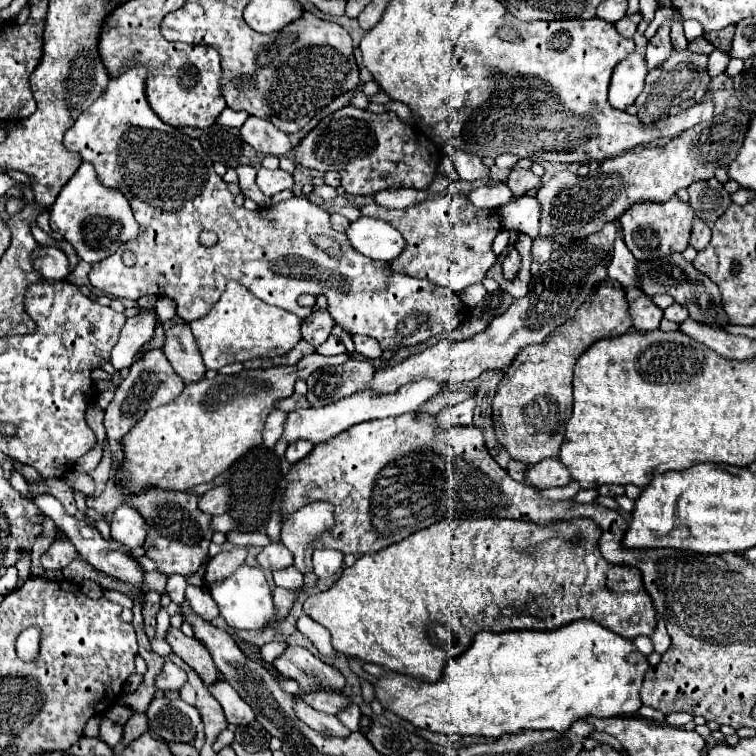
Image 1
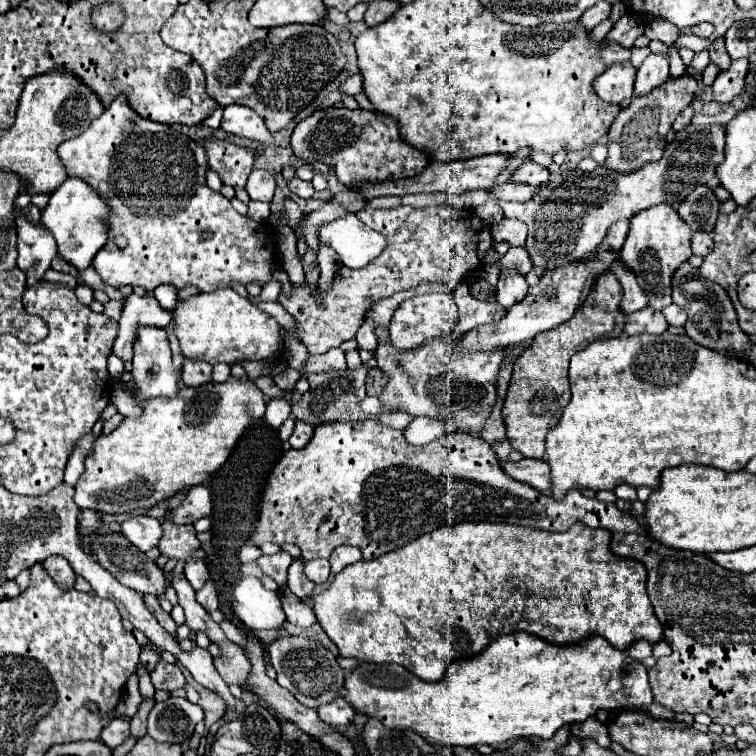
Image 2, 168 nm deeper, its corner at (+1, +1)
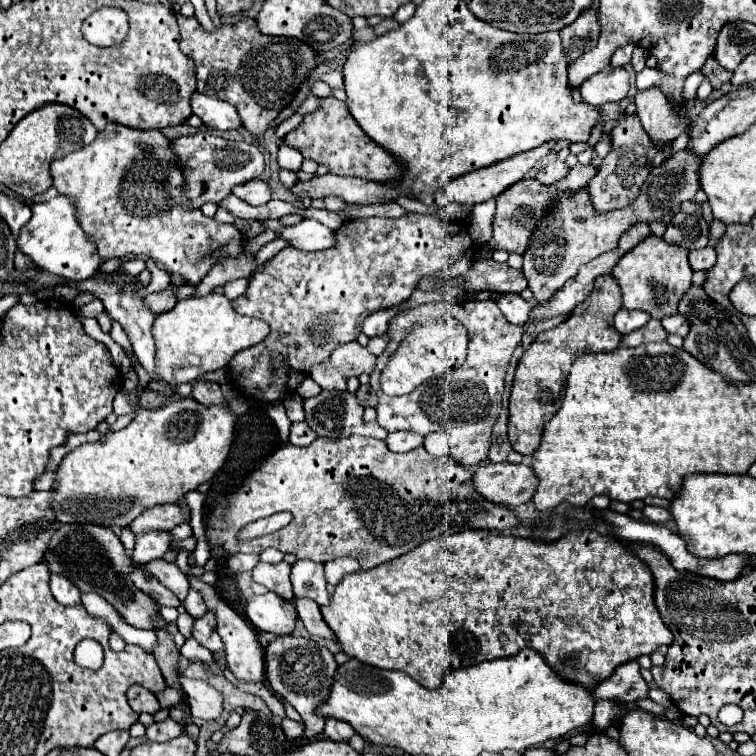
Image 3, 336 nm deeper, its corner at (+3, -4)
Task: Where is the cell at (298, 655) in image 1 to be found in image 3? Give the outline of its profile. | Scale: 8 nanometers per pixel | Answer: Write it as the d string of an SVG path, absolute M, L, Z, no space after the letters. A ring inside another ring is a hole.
M284 635L284 637L276 637L266 647L266 679L272 691L282 695L286 701L290 701L292 707L300 713L306 725L304 737L316 737L324 731L324 715L320 715L318 709L320 705L326 703L330 695L336 669L338 665L334 661L334 655L312 639L306 641L304 637Z

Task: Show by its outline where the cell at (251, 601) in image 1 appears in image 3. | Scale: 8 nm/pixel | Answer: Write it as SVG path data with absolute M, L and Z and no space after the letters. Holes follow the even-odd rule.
M272 591L252 595L244 605L244 613L258 631L268 631L274 635L288 635L296 623L294 603L280 599Z

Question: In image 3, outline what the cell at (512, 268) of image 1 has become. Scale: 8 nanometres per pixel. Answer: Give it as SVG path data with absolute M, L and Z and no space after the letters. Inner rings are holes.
M502 293L496 303L510 323L524 325L528 321L528 311L532 309L532 305L524 301L518 293Z

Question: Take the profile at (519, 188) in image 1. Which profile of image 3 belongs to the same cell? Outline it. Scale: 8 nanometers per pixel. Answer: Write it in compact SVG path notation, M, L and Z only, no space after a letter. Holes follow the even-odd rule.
M554 161L554 163L548 163L544 165L542 169L538 169L538 173L534 175L534 179L542 185L552 185L560 179L564 179L568 175L568 167L564 161Z

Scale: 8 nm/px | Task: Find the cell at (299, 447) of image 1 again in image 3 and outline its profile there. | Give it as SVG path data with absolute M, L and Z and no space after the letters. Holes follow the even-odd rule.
M302 421L302 423L292 423L292 429L290 429L290 443L292 445L298 445L298 447L306 447L310 445L318 435Z

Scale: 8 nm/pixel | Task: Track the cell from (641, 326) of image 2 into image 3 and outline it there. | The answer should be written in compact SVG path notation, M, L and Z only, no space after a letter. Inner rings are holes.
M650 319L644 327L624 335L622 345L624 347L638 347L638 345L644 345L650 341L666 341L666 337L668 337L668 331L664 331L662 323L658 319Z

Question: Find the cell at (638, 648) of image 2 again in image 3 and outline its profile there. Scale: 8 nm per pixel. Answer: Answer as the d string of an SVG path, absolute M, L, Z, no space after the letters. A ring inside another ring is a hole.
M636 661L624 663L614 675L604 679L594 687L596 699L622 699L626 703L636 703L648 695L648 685L640 675L640 665Z

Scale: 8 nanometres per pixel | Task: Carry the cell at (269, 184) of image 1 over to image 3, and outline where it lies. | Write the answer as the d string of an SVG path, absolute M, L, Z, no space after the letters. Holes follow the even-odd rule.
M252 179L248 183L242 183L240 187L236 187L234 195L240 197L242 201L246 201L248 205L264 205L272 199L272 191L270 191L268 183L260 181L260 179Z

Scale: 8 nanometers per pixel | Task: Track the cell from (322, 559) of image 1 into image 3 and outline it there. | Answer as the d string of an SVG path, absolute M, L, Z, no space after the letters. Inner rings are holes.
M298 559L292 565L290 581L296 597L310 597L318 605L328 605L328 591L324 579L324 565L308 559Z

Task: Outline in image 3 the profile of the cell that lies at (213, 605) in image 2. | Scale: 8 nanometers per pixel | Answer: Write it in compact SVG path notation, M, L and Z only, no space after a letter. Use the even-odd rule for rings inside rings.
M206 611L200 619L194 621L194 629L192 629L192 637L206 649L210 649L212 653L222 651L222 639L216 633L216 615L212 611Z

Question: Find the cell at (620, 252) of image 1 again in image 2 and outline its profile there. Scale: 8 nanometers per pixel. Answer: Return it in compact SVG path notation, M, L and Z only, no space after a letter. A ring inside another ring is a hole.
M616 260L616 262L610 266L610 270L618 276L618 280L622 282L622 288L624 288L624 298L622 298L620 310L622 310L624 314L632 314L632 312L636 312L636 310L646 308L646 306L648 306L648 298L646 298L646 294L640 290L634 274L632 274L626 266L622 266L620 260Z

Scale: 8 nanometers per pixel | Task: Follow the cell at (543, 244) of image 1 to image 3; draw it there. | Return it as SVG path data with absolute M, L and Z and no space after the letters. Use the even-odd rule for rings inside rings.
M406 213L404 217L398 219L384 219L384 217L370 217L370 219L352 219L344 221L338 229L338 247L328 249L328 251L316 251L308 253L296 247L286 247L278 255L274 255L262 271L254 271L250 275L250 285L248 291L232 301L234 309L240 315L250 315L250 317L260 317L268 321L270 333L266 341L258 343L256 347L250 347L248 351L240 351L232 363L228 365L230 371L234 369L236 373L230 373L230 385L240 393L252 395L262 401L278 401L284 395L292 393L298 383L296 375L308 375L310 367L328 359L328 355L350 341L356 341L360 335L362 321L386 307L394 307L404 303L412 295L412 291L418 289L430 289L430 287L440 287L444 289L450 281L448 271L450 269L452 277L462 275L466 279L466 291L496 291L496 293L520 293L526 289L526 279L520 269L510 267L508 263L496 263L494 259L480 259L474 261L474 241L470 239L468 231L456 223L448 221L444 223L436 215L420 215L420 213Z

